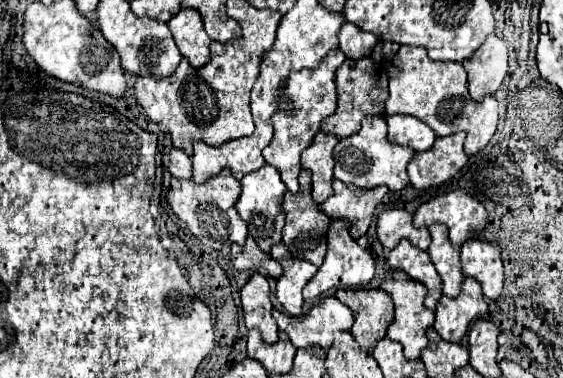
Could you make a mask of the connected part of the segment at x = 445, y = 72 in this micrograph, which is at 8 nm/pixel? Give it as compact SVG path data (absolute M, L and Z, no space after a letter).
M400 46L388 64L390 98L386 100L386 116L410 114L428 124L436 136L450 136L466 132L464 150L468 156L478 154L494 136L498 124L498 102L494 96L484 102L474 102L466 86L466 70L458 62L436 62L430 60L424 48Z

